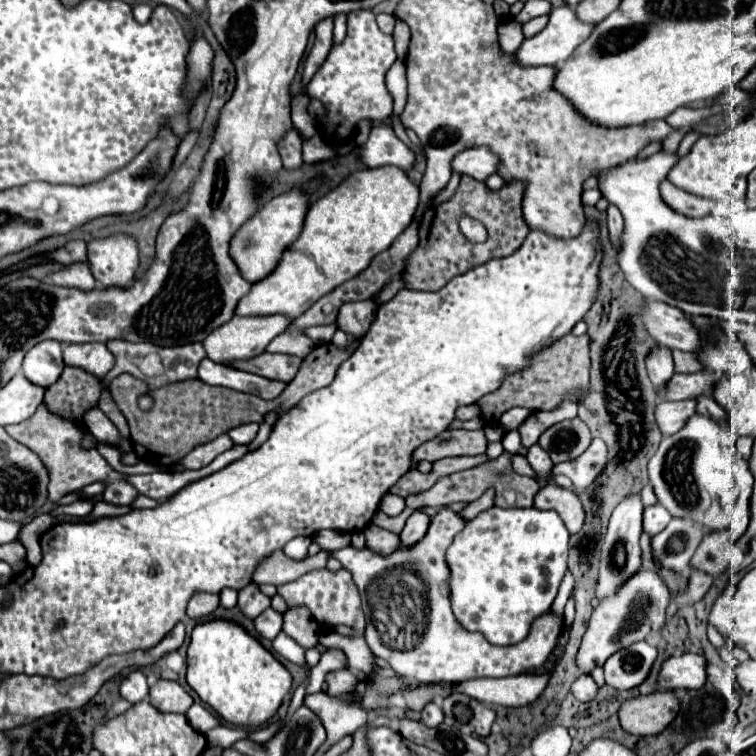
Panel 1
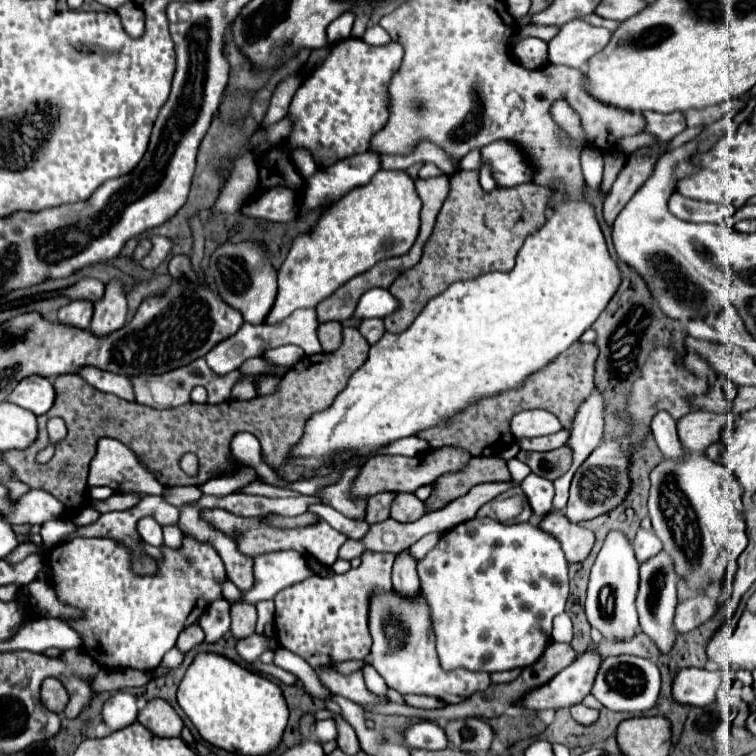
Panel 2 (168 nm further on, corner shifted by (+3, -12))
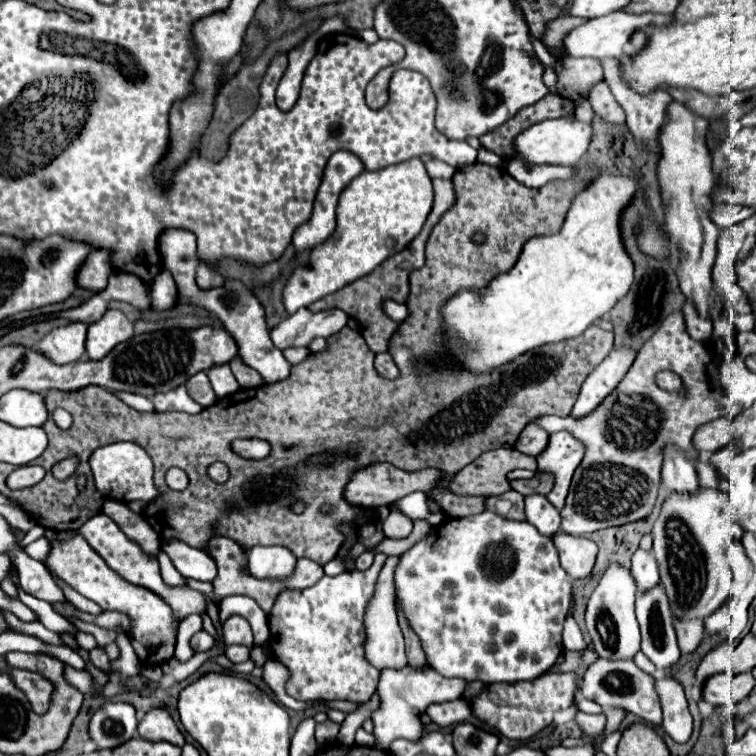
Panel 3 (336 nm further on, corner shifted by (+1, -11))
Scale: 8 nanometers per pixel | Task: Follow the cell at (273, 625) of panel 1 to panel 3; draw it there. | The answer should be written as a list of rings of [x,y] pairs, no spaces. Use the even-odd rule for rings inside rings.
[[[230,645],[230,647],[226,647],[224,655],[226,655],[232,663],[244,663],[244,661],[248,661],[248,657],[250,657],[250,649],[244,647],[244,645]]]

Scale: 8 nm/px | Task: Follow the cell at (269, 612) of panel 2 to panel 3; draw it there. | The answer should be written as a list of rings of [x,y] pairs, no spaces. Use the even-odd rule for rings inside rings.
[[[268,653],[268,661],[266,661],[266,665],[264,665],[264,675],[262,675],[262,679],[264,679],[264,683],[270,687],[270,691],[272,691],[274,697],[278,699],[278,703],[284,705],[286,709],[294,709],[294,711],[302,711],[302,709],[308,709],[308,707],[316,705],[318,701],[298,701],[298,699],[292,699],[292,697],[286,695],[286,689],[284,689],[284,683],[288,681],[288,679],[286,679],[286,677],[288,677],[286,671],[288,671],[288,669],[284,669],[282,665],[278,665],[278,661],[272,659],[270,653]]]

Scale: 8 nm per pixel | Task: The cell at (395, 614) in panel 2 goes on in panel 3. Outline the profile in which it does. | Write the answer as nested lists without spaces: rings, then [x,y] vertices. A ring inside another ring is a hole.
[[[404,667],[400,671],[384,669],[382,675],[380,675],[380,685],[378,685],[380,705],[370,715],[370,719],[374,721],[376,747],[378,749],[380,747],[388,749],[388,745],[394,739],[414,741],[420,735],[424,735],[424,729],[420,725],[420,715],[428,709],[428,705],[432,705],[432,703],[444,703],[444,701],[452,701],[452,699],[460,699],[464,687],[466,687],[466,681],[446,679],[446,677],[438,675],[432,667],[426,667],[424,671],[414,671],[412,667]]]

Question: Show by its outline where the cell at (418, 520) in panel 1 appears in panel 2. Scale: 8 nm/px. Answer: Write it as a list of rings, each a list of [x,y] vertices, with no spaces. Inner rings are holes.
[[[402,550],[400,554],[396,554],[392,584],[394,584],[394,590],[400,592],[402,596],[414,596],[420,590],[416,566],[418,566],[418,560],[410,556],[410,550]]]

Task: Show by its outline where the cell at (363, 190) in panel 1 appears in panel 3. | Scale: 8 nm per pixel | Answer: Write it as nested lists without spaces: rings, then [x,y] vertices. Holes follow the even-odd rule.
[[[414,157],[378,171],[364,171],[342,191],[336,209],[336,231],[310,253],[310,267],[296,269],[284,287],[284,305],[292,315],[310,303],[336,293],[344,285],[368,275],[384,259],[402,251],[422,229],[432,209],[432,179],[422,163]]]

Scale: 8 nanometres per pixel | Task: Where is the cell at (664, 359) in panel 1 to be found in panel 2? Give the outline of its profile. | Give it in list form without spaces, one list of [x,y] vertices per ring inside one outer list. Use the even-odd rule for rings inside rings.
[[[656,412],[656,416],[652,418],[652,432],[654,432],[656,444],[662,450],[664,458],[680,460],[686,454],[686,450],[682,448],[682,444],[678,440],[676,422],[670,416],[670,412]]]

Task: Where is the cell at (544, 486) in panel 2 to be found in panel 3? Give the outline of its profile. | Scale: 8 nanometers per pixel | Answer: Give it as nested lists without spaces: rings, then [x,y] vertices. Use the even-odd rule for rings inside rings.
[[[544,495],[526,497],[526,517],[546,537],[554,537],[560,531],[560,513]]]

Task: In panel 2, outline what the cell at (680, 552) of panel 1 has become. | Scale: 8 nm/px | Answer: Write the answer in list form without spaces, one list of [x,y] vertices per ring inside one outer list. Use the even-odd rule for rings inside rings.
[[[658,552],[658,556],[652,556],[646,560],[646,564],[640,564],[640,590],[636,598],[636,608],[640,616],[642,630],[656,642],[660,652],[668,652],[674,644],[676,632],[672,628],[672,616],[676,608],[676,580],[678,574],[674,572],[674,562],[666,552]]]

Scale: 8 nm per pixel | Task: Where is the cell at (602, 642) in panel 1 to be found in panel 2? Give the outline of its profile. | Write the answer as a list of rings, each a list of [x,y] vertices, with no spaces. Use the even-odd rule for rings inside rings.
[[[588,644],[588,648],[570,666],[556,674],[548,684],[528,692],[520,704],[530,710],[558,710],[582,702],[582,698],[590,694],[602,660],[604,658],[598,652],[598,644]]]

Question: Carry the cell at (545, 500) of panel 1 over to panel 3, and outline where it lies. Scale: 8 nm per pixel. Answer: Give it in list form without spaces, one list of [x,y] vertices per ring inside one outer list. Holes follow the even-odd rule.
[[[556,533],[554,545],[560,553],[562,569],[572,579],[584,579],[592,573],[596,563],[596,543],[586,537],[572,537],[564,533]]]

